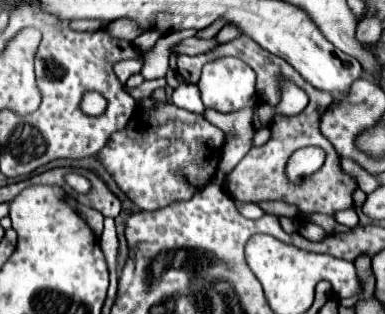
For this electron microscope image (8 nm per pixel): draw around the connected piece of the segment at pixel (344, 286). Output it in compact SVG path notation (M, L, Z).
M317 254L317 282L321 280L331 282L339 298L359 296L363 292L355 264L333 258L329 254Z

